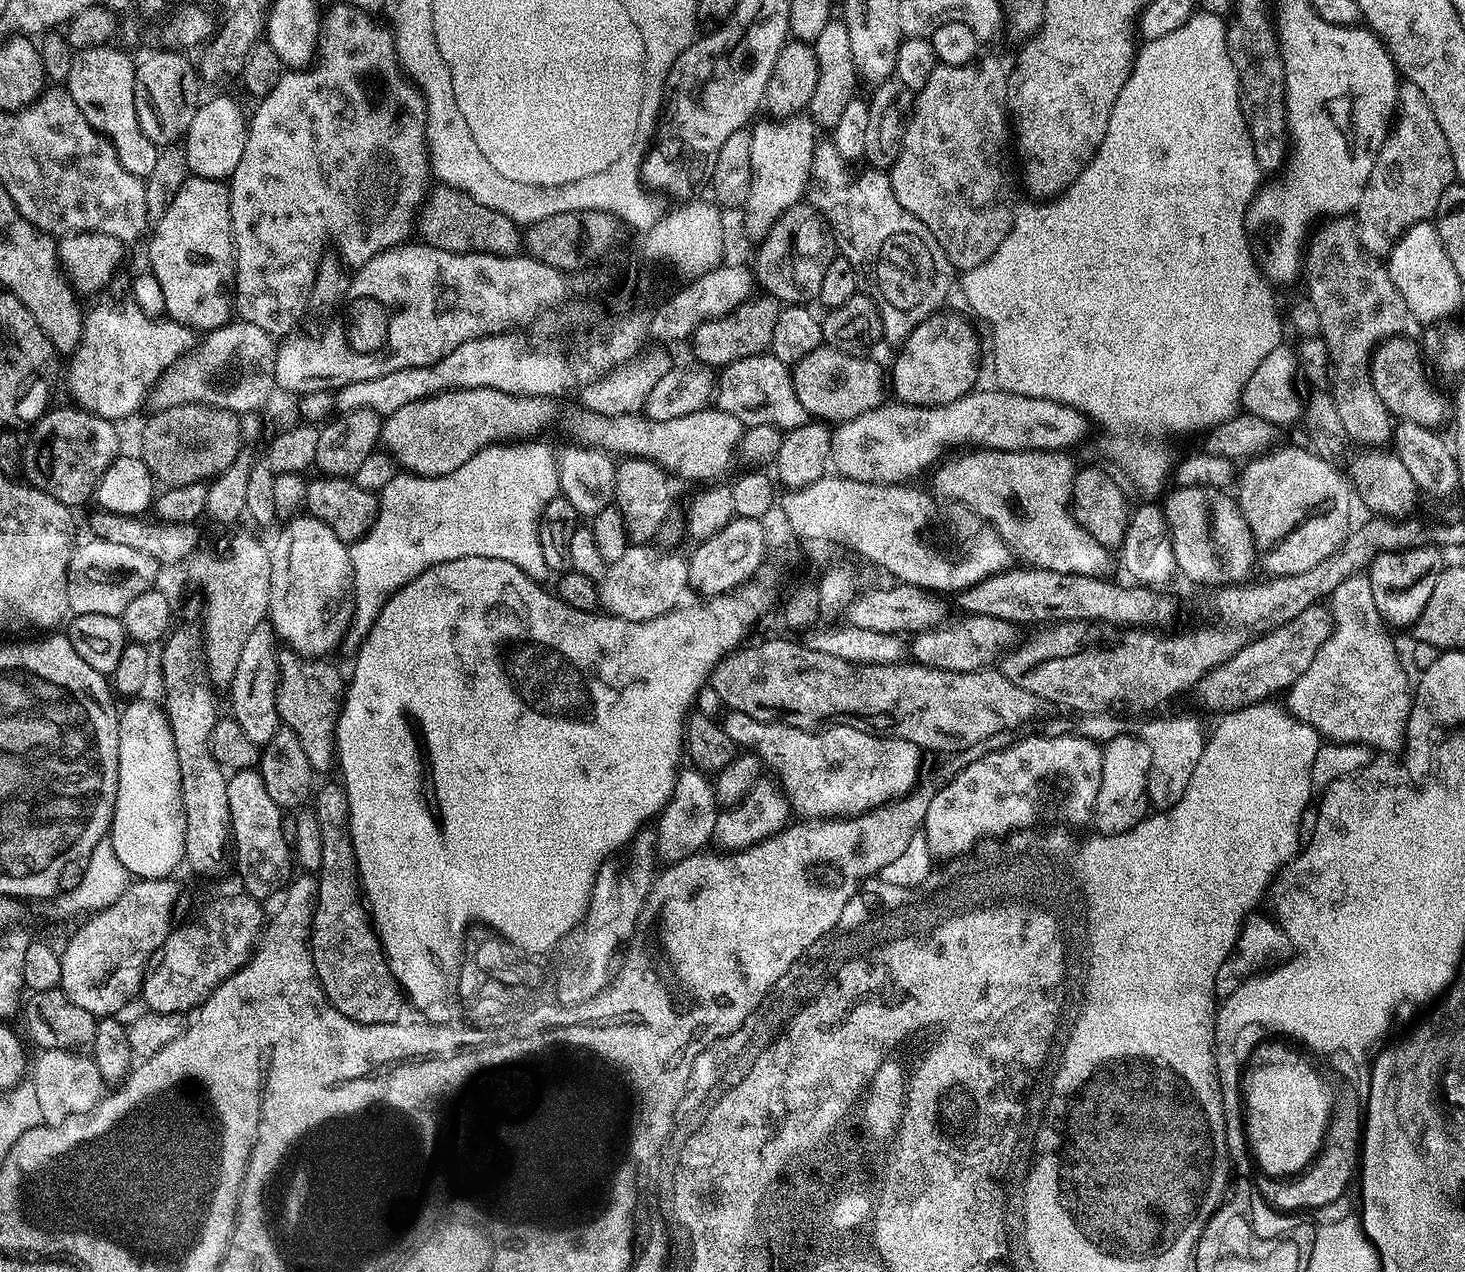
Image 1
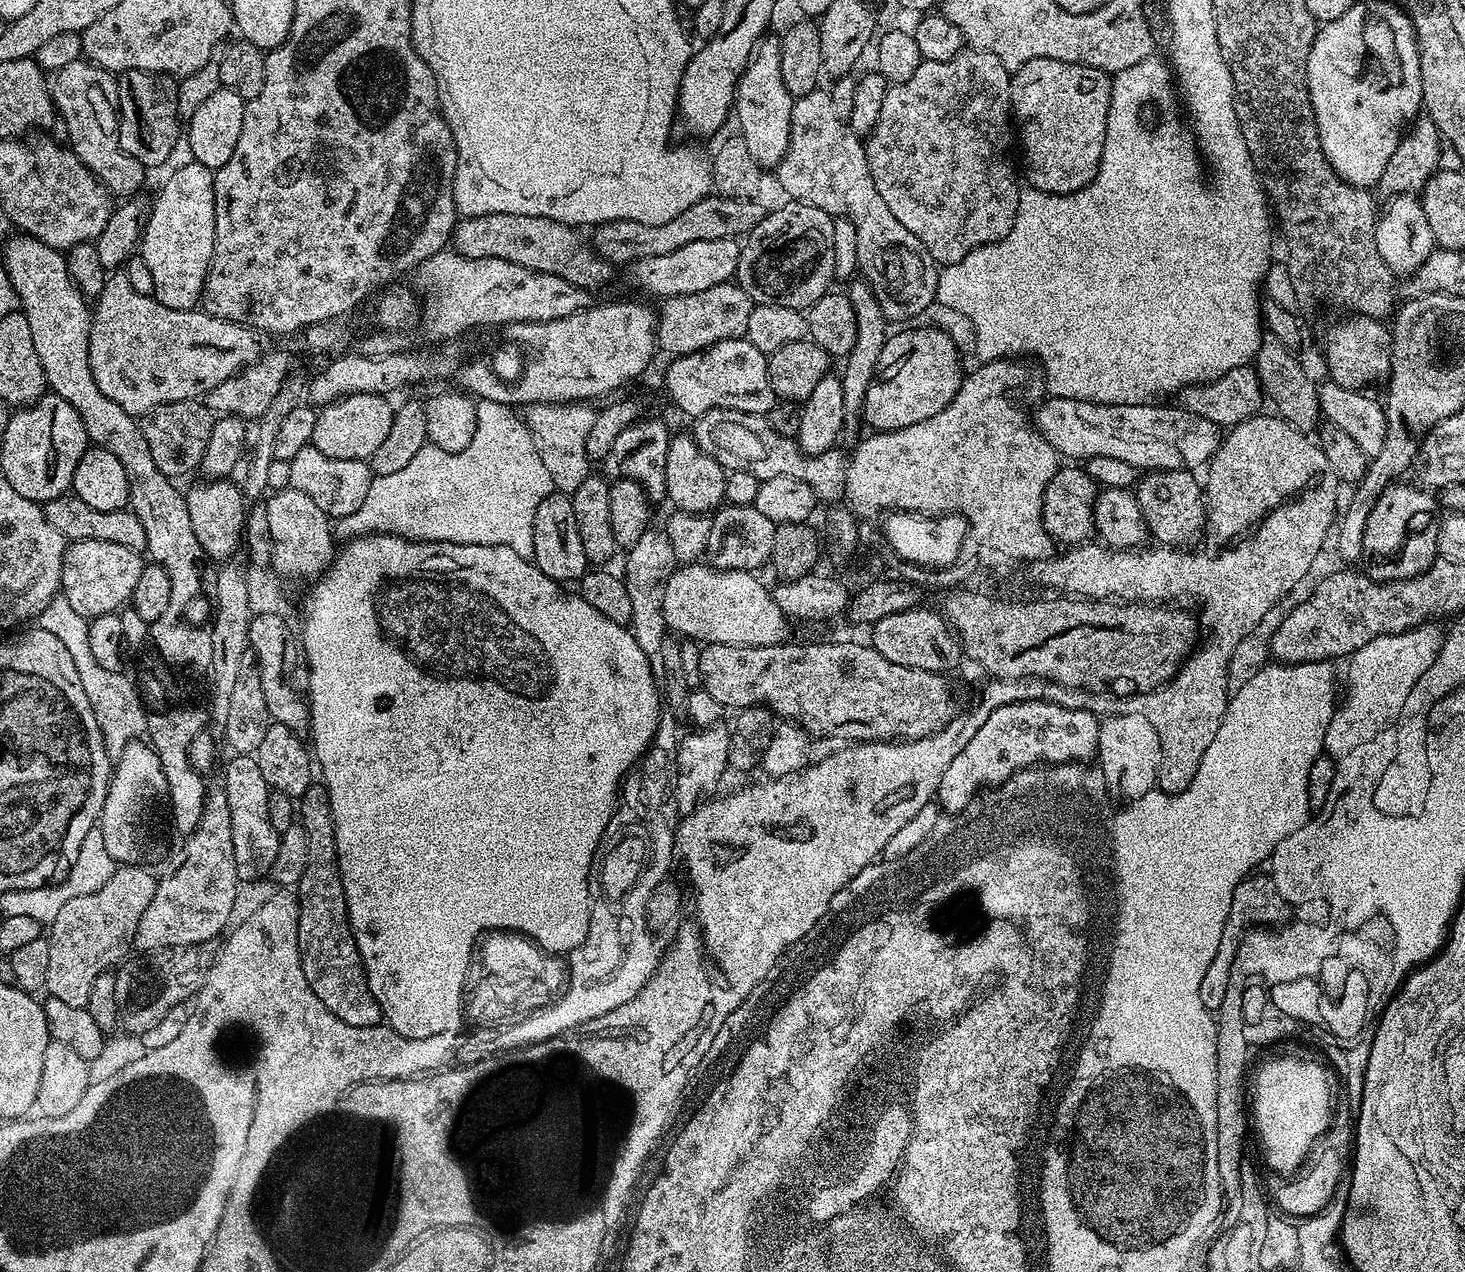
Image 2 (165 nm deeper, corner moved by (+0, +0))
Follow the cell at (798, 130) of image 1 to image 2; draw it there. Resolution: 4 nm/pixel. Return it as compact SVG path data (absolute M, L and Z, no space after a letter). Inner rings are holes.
M765 38L760 41L752 58L752 63L740 78L740 85L736 88L736 103L734 105L734 116L740 119L738 135L744 139L754 162L758 162L761 169L775 169L782 162L782 158L788 152L788 143L792 133L792 105L794 98L786 90L782 82L782 68L779 65L780 46L774 39Z

